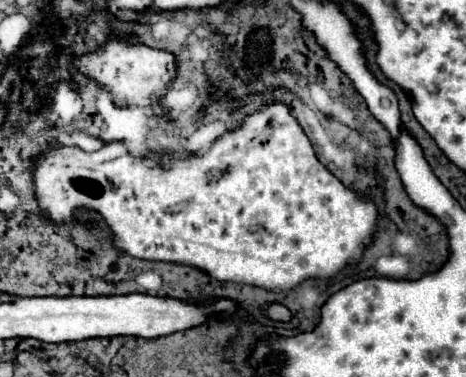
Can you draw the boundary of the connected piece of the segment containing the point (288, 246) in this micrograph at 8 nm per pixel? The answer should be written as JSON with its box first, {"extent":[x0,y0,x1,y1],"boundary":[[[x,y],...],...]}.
{"extent":[36,103,376,291],"boundary":[[[274,103],[270,107],[264,107],[262,111],[250,115],[244,119],[242,127],[224,133],[222,137],[216,139],[216,143],[206,151],[202,157],[192,157],[192,159],[170,159],[170,169],[162,167],[150,167],[144,157],[132,157],[128,155],[126,147],[122,143],[112,143],[102,147],[96,153],[84,153],[76,147],[50,147],[46,155],[42,155],[36,163],[36,197],[38,203],[44,211],[44,215],[56,223],[70,221],[72,211],[86,207],[86,209],[96,209],[102,213],[106,223],[110,225],[114,233],[114,245],[122,251],[126,251],[132,257],[138,259],[150,259],[150,261],[170,261],[170,263],[182,263],[182,265],[192,265],[202,271],[208,271],[218,281],[236,281],[236,283],[250,283],[258,287],[266,287],[272,291],[288,291],[296,287],[300,281],[308,277],[332,277],[336,275],[346,263],[358,261],[362,255],[364,245],[372,241],[372,231],[376,225],[376,207],[364,199],[362,195],[346,189],[314,155],[314,149],[296,123],[296,119],[290,115],[290,109],[282,103]]]}

